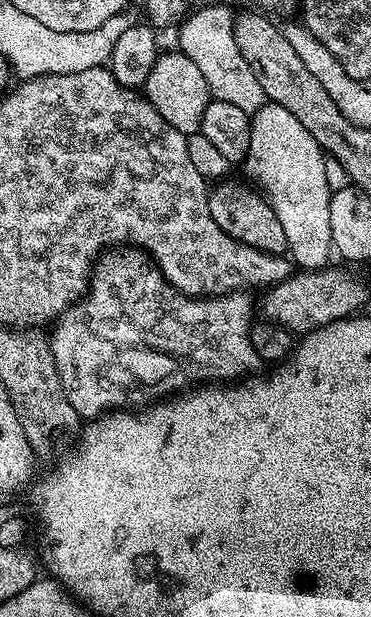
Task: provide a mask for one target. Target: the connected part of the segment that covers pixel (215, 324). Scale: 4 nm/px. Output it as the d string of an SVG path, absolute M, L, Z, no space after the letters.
M110 249L104 252L93 265L85 298L66 309L52 324L53 332L47 335L67 401L71 401L82 420L96 421L110 411L144 409L198 385L241 381L252 376L259 360L255 349L251 349L249 328L253 311L255 315L255 299L253 303L249 295L252 294L245 291L212 297L182 295L166 281L164 273L144 251Z

